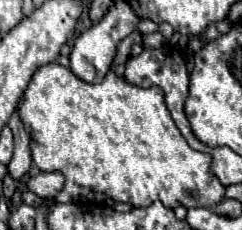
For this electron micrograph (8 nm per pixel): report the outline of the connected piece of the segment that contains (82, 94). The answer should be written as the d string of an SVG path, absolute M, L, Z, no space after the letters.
M135 30L119 43L110 72L98 84L80 80L70 72L70 68L56 62L36 70L22 102L18 104L20 118L26 130L30 128L32 136L32 162L44 172L58 170L66 176L56 202L80 202L88 192L102 192L116 202L126 202L136 208L146 208L156 200L168 208L176 208L176 204L182 204L184 208L214 208L224 198L226 188L210 172L212 156L196 152L186 144L164 104L164 92L158 86L140 88L115 74L115 67L130 57L132 46L141 44L135 42L137 35Z

